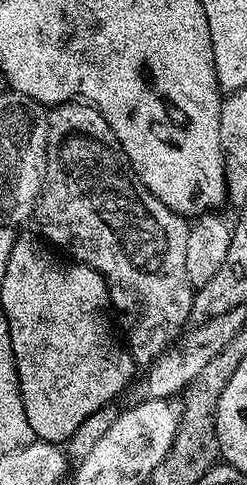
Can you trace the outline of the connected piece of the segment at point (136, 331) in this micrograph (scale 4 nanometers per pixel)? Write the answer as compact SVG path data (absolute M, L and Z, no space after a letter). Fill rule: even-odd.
M56 104L47 112L47 169L33 220L39 223L38 235L48 245L64 248L68 257L96 268L105 277L110 307L117 313L118 327L119 324L123 327L122 339L136 365L149 365L167 351L176 339L175 331L188 323L190 304L194 300L189 274L185 274L185 242L189 224L184 217L169 210L165 202L149 194L133 170L121 142L117 142L113 130L109 130L109 122L105 122L92 104Z

